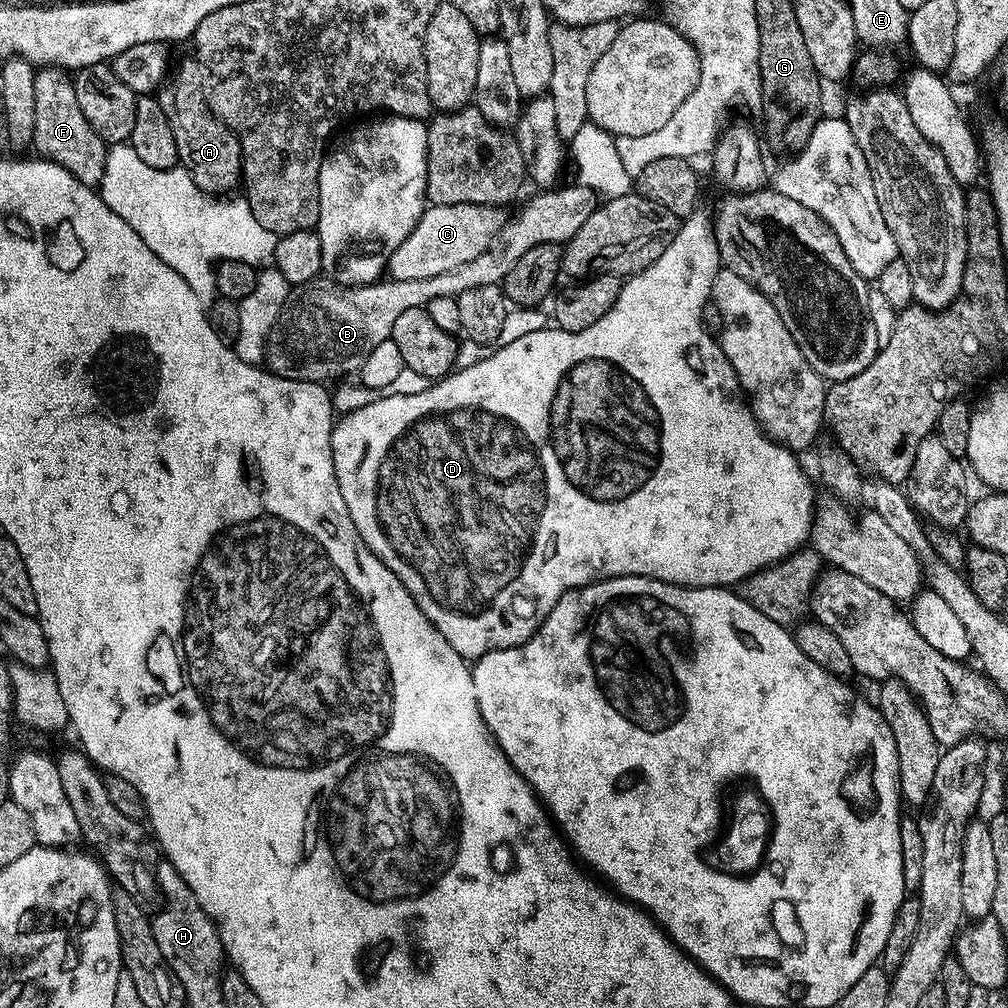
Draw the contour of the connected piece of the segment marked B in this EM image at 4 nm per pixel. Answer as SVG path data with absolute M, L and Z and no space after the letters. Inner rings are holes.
M575 187L537 191L537 196L521 210L520 217L503 229L504 245L501 248L489 248L474 258L474 262L458 266L456 272L438 274L425 280L384 278L361 288L337 287L332 282L292 286L285 300L291 308L287 309L283 318L276 320L275 329L267 339L267 371L291 380L317 382L336 380L347 372L359 373L370 350L374 350L378 342L391 340L394 322L398 322L405 310L424 308L431 299L439 296L458 297L474 287L500 284L526 250L534 250L534 246L539 244L566 245L598 207L597 193L591 188Z

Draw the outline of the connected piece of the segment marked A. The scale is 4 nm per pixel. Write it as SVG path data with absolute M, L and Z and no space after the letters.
M189 58L179 64L169 82L162 84L156 97L166 120L170 123L175 146L178 147L178 162L194 178L195 185L211 196L226 192L241 183L243 160L241 144L219 116L213 111L208 88L207 73L200 62Z

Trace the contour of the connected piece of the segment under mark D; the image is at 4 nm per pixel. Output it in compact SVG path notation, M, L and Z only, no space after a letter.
M703 210L691 212L683 217L680 229L674 234L673 241L668 245L662 256L653 265L642 268L641 272L627 277L621 283L620 293L610 306L610 310L594 326L590 326L581 332L563 332L558 327L547 326L530 333L524 338L518 338L509 345L499 345L492 356L476 365L461 368L450 372L447 376L429 383L423 393L398 394L397 396L379 395L375 402L355 409L350 413L350 420L346 421L344 428L333 427L332 430L332 461L338 478L338 486L342 490L342 499L349 508L348 513L366 546L376 555L389 570L402 582L426 618L446 638L446 642L455 644L458 654L469 662L475 662L488 652L517 648L519 644L525 644L529 638L542 626L545 618L554 610L556 604L568 592L575 588L584 588L587 584L594 584L597 580L610 580L613 576L645 576L651 580L661 580L667 584L677 584L683 588L719 588L721 586L736 586L747 576L752 576L762 568L769 568L771 564L777 564L787 560L793 552L797 551L805 543L809 530L814 521L814 504L812 506L812 484L808 481L806 473L800 469L797 453L792 449L777 444L760 428L760 423L752 416L752 410L748 407L747 399L740 387L736 372L730 366L730 362L724 357L720 349L720 341L704 329L702 322L702 310L710 303L714 278L722 270L720 262L720 250L716 241L716 229L711 215Z

